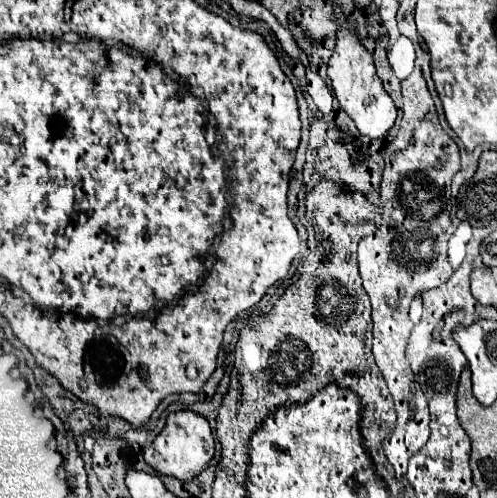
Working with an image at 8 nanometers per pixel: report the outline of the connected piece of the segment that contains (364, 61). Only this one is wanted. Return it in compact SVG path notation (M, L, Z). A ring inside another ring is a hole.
M331 2L334 14L339 20L339 32L337 32L337 46L329 64L329 80L331 80L331 88L339 100L339 104L343 106L343 110L355 120L359 132L363 136L369 138L383 138L395 124L397 118L397 110L395 104L391 100L391 96L383 90L381 80L375 74L375 64L371 54L365 50L365 46L359 42L355 28L345 24L343 12L341 8L335 3Z

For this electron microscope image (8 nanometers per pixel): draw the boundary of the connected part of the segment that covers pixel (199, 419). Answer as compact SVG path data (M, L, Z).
M189 410L169 414L163 432L153 440L151 446L143 450L143 458L149 466L153 466L159 474L173 476L177 480L191 480L199 476L209 466L213 456L215 456L215 442L211 436L209 422L203 416Z

